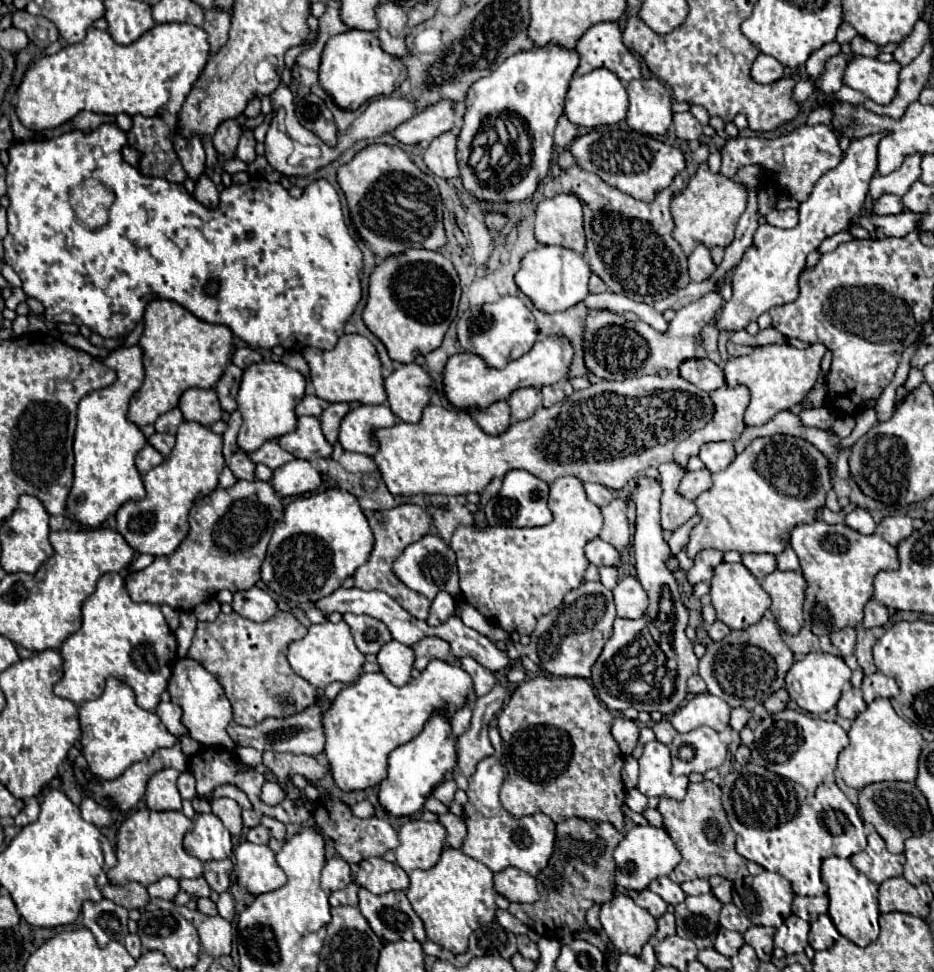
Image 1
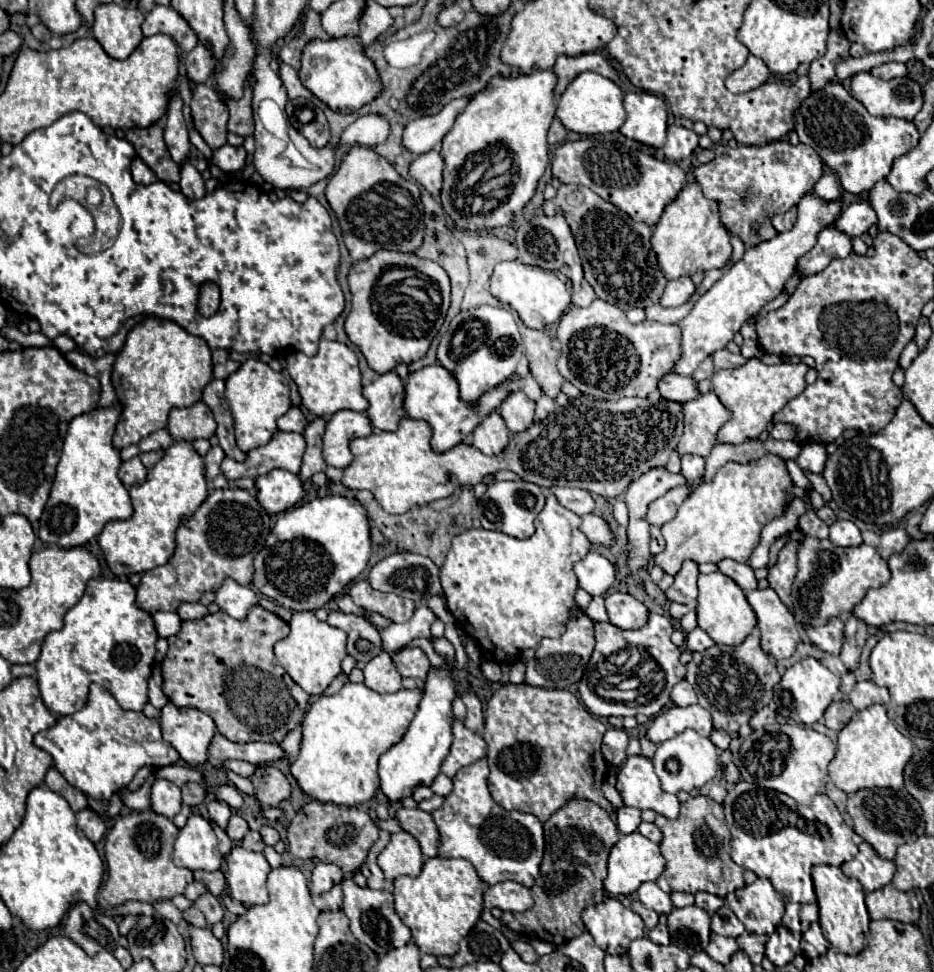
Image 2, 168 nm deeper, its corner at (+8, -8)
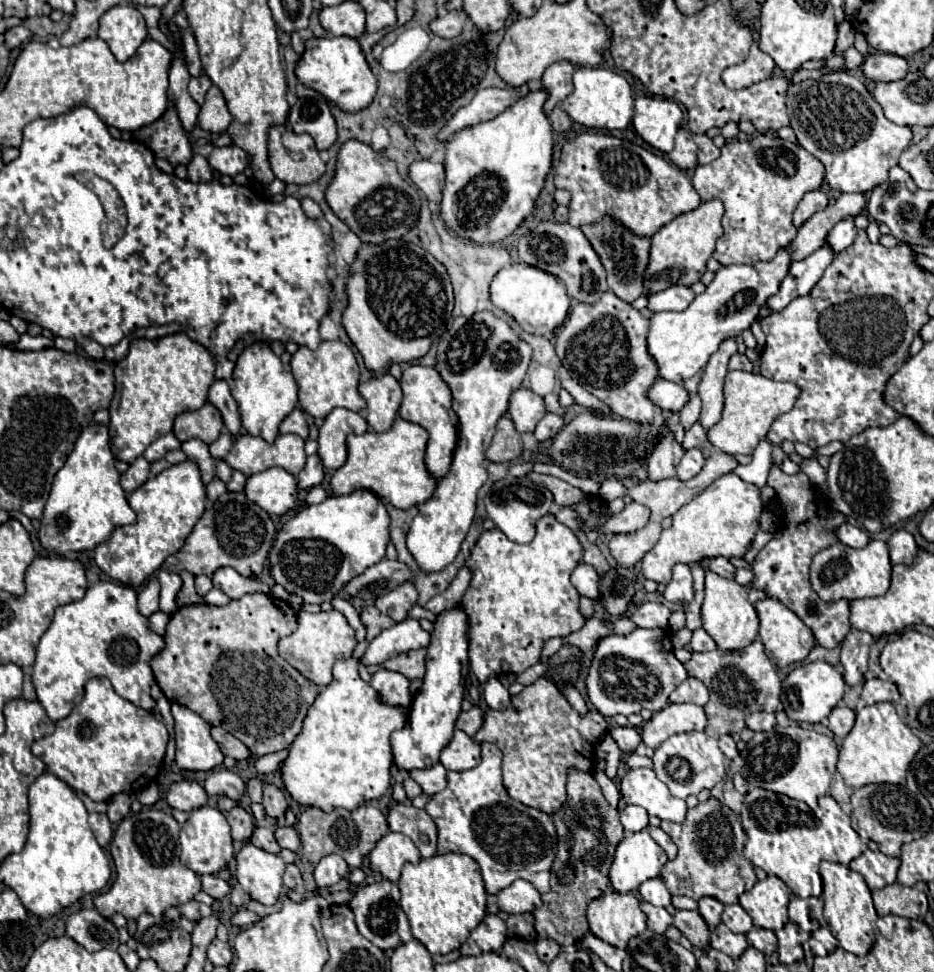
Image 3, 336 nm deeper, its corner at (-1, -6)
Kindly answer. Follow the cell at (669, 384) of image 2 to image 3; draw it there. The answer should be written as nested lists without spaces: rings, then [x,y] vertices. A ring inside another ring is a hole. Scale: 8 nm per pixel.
[[[659,378],[651,388],[649,388],[649,398],[659,404],[663,410],[671,412],[681,412],[681,408],[689,402],[689,392],[675,382]]]

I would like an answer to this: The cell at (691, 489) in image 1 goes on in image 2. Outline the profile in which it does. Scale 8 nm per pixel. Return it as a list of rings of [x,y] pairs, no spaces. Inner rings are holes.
[[[678,486],[678,488],[668,490],[668,492],[666,492],[664,496],[660,496],[658,500],[654,500],[654,502],[648,506],[648,512],[646,512],[648,524],[662,526],[662,524],[666,524],[668,520],[672,520],[672,516],[676,516],[676,508],[688,498],[688,494],[690,494],[688,486]]]

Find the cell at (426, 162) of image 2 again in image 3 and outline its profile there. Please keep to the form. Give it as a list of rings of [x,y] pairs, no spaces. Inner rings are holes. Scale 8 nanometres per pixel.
[[[417,160],[409,166],[409,176],[431,202],[441,202],[441,190],[445,186],[445,168],[441,162]]]

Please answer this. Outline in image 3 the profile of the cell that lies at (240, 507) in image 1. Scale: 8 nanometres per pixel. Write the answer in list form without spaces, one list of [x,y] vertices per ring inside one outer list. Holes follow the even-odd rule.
[[[225,492],[207,506],[205,514],[201,516],[193,532],[187,536],[183,548],[171,554],[169,558],[165,558],[161,568],[175,574],[181,574],[183,570],[187,570],[193,576],[199,576],[199,574],[213,576],[215,570],[223,566],[231,566],[241,576],[255,578],[261,574],[265,566],[273,540],[275,540],[275,526],[271,522],[271,516],[261,506],[247,500],[243,492]]]

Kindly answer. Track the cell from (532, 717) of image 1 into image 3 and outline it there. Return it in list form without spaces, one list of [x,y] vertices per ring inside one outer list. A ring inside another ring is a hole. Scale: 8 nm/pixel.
[[[541,676],[511,696],[511,704],[505,710],[487,710],[485,726],[475,734],[475,740],[493,742],[503,752],[503,786],[513,800],[555,814],[567,798],[565,784],[569,770],[591,772],[595,748],[607,732],[607,722],[597,710],[579,714],[557,686],[547,676]]]

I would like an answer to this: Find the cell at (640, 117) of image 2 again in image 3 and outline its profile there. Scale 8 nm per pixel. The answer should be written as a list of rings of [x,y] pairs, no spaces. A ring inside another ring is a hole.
[[[641,96],[635,100],[633,126],[637,134],[661,152],[673,150],[673,138],[683,120],[683,110],[675,100]]]

